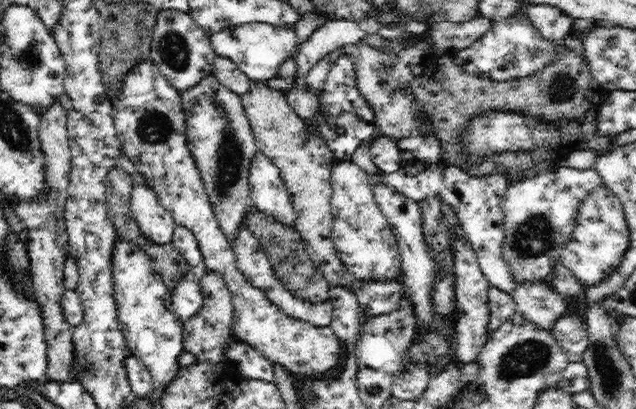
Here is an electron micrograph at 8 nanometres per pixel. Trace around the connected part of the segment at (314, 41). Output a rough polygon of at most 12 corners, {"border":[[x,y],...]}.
{"border":[[378,22],[322,24],[297,48],[294,74],[302,82],[336,48],[376,34]]}

